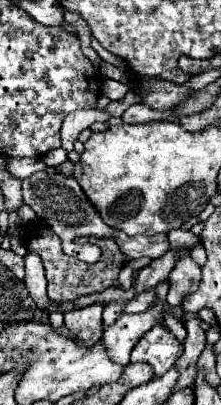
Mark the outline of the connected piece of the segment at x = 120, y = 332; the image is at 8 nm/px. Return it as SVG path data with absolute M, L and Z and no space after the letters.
M163 281L155 287L155 305L151 305L147 311L143 313L121 313L121 317L105 327L103 331L103 343L107 347L107 353L111 357L111 361L121 363L121 365L129 365L129 353L131 349L137 345L137 341L143 337L143 333L147 333L153 325L157 325L163 317L165 317L165 297L169 291L169 283Z

